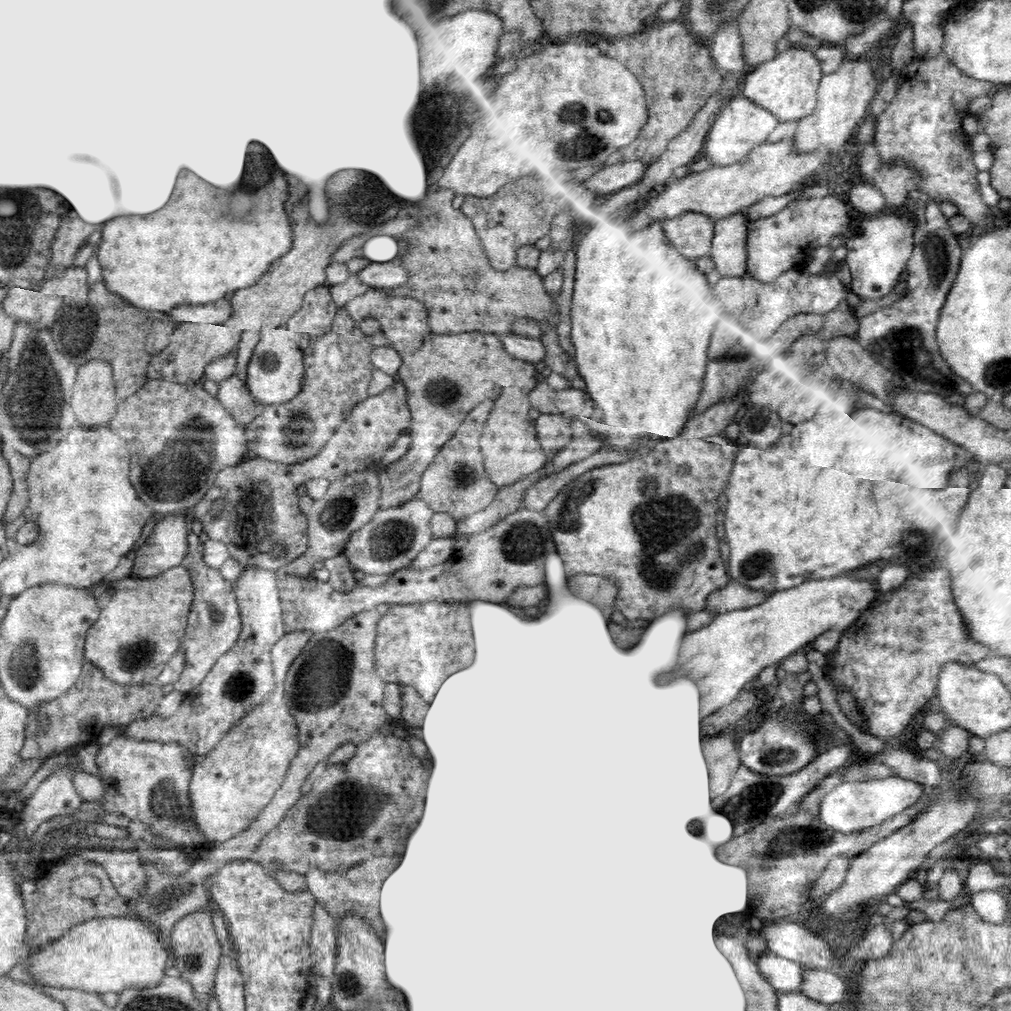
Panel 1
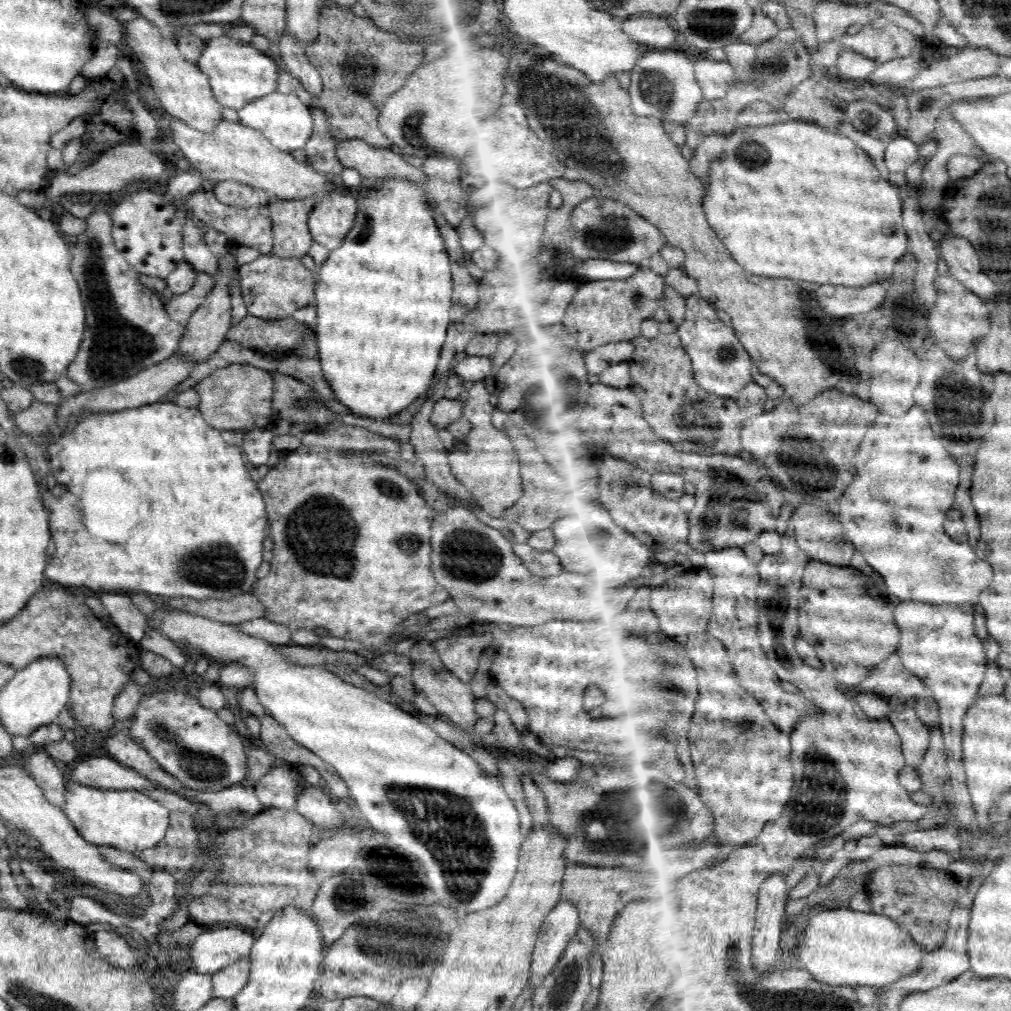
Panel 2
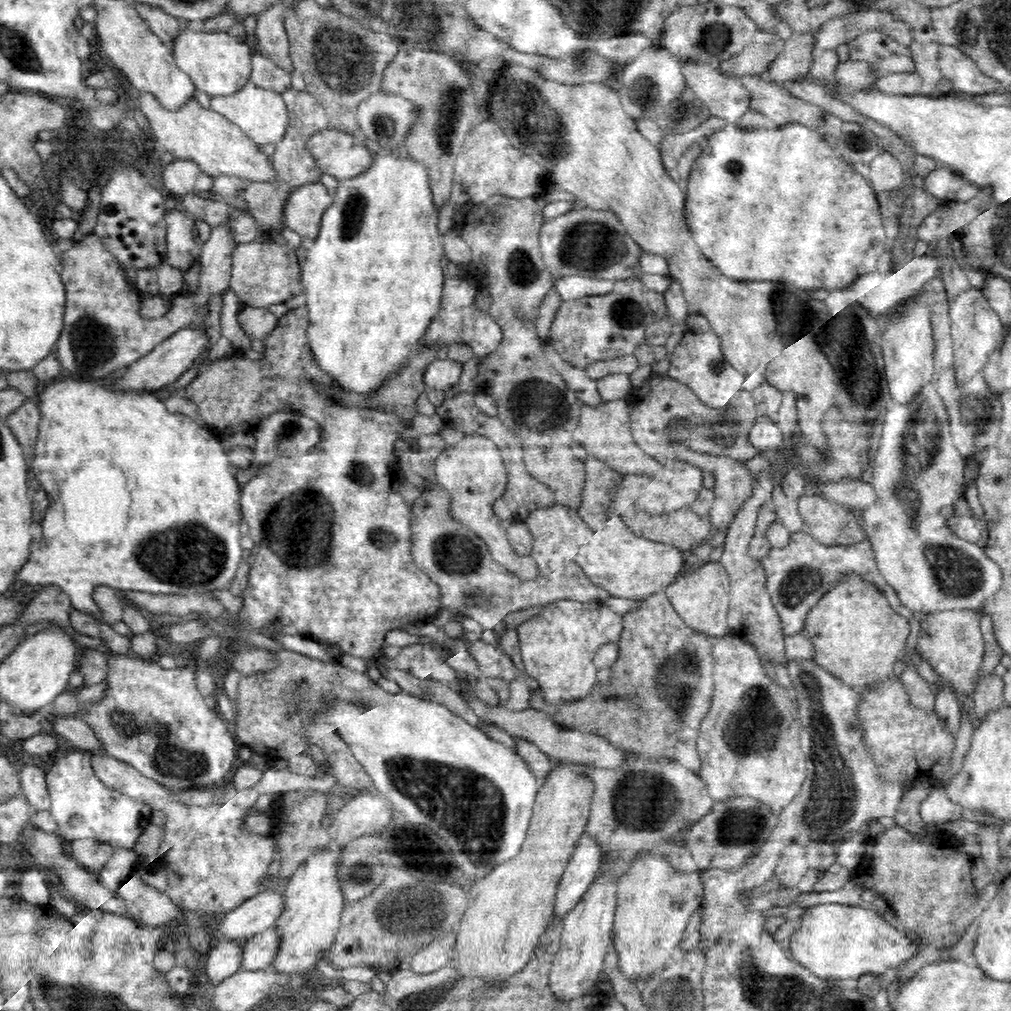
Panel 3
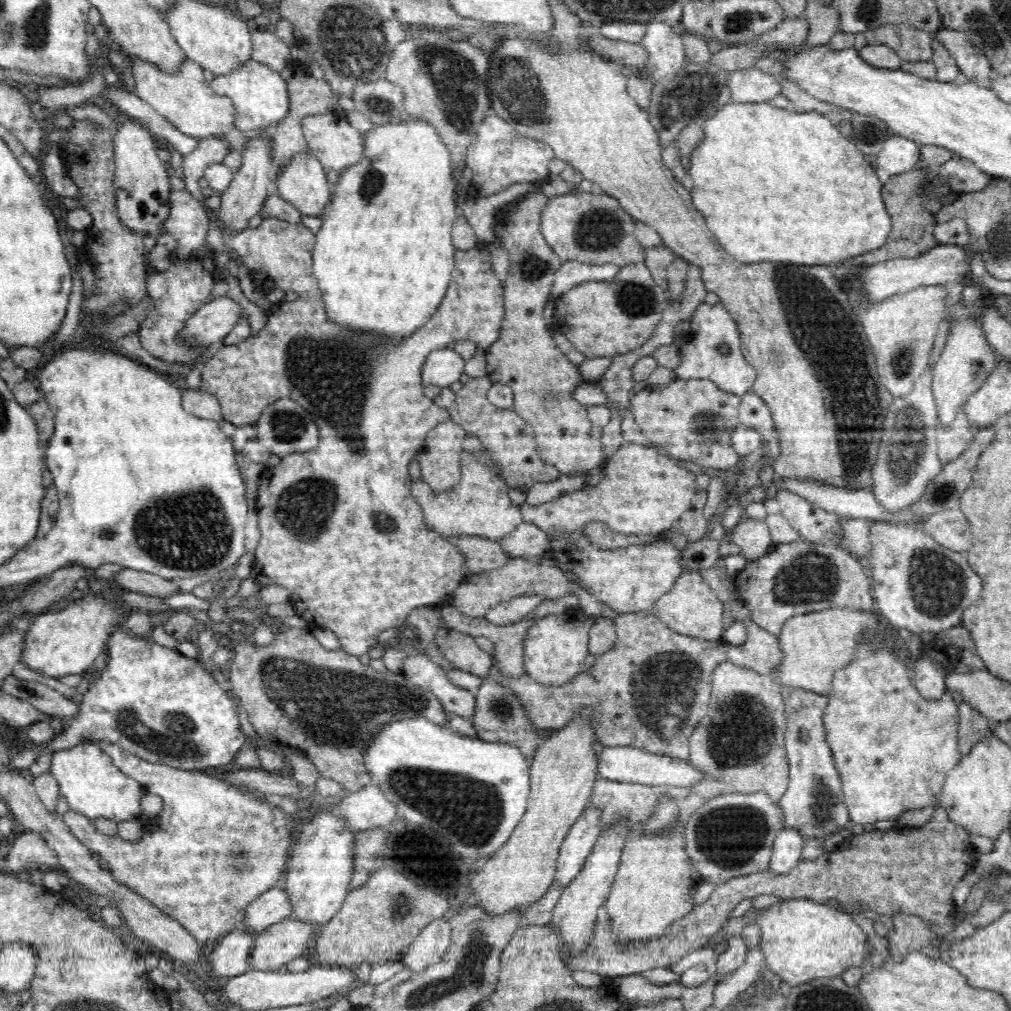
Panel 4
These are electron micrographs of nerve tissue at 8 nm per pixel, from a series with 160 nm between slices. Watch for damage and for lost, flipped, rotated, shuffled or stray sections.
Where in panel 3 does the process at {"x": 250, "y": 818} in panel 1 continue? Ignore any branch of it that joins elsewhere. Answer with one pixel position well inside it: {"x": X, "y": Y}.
{"x": 749, "y": 743}

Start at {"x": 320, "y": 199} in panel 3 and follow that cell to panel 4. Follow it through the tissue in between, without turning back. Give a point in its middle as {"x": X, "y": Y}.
{"x": 305, "y": 184}

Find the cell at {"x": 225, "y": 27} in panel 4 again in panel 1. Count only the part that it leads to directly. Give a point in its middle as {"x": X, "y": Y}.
{"x": 786, "y": 87}

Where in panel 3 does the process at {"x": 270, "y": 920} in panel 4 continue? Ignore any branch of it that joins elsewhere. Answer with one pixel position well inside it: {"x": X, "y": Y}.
{"x": 260, "y": 913}

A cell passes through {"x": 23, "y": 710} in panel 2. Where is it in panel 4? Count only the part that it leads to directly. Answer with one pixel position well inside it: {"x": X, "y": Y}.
{"x": 68, "y": 642}

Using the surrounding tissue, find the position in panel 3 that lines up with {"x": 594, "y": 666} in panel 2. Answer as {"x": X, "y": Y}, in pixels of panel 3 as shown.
{"x": 602, "y": 648}

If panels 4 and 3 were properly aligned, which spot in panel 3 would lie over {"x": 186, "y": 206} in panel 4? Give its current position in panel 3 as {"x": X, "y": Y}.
{"x": 174, "y": 215}

